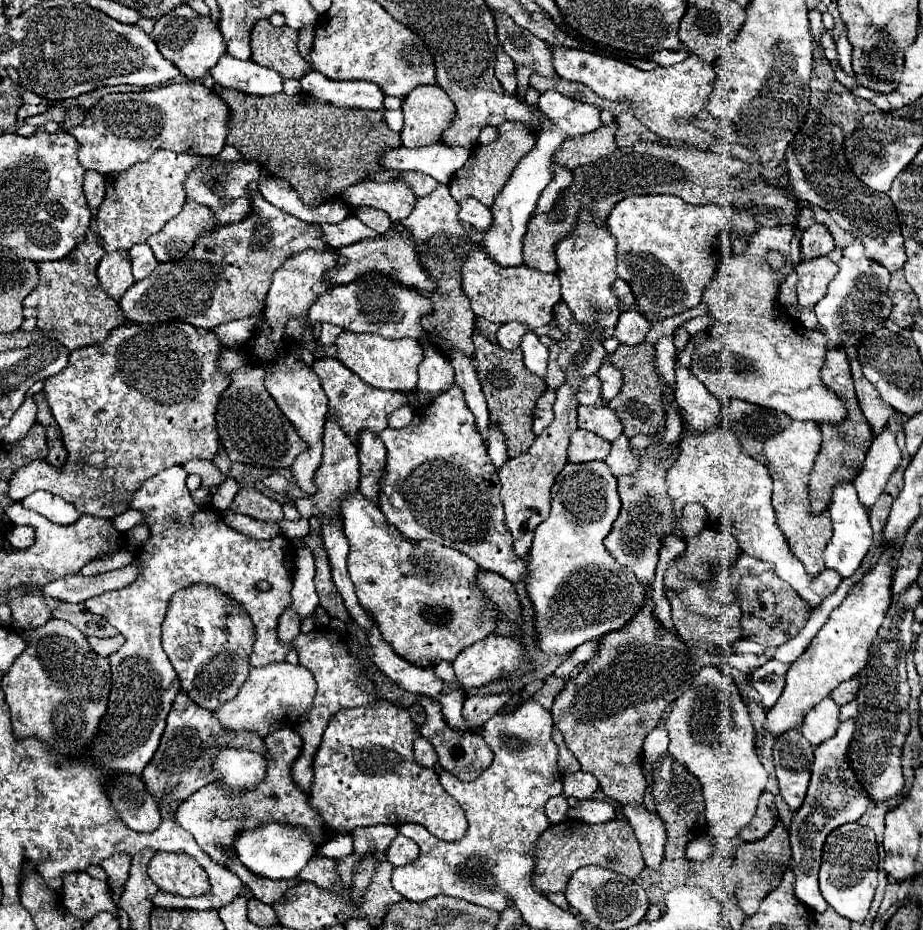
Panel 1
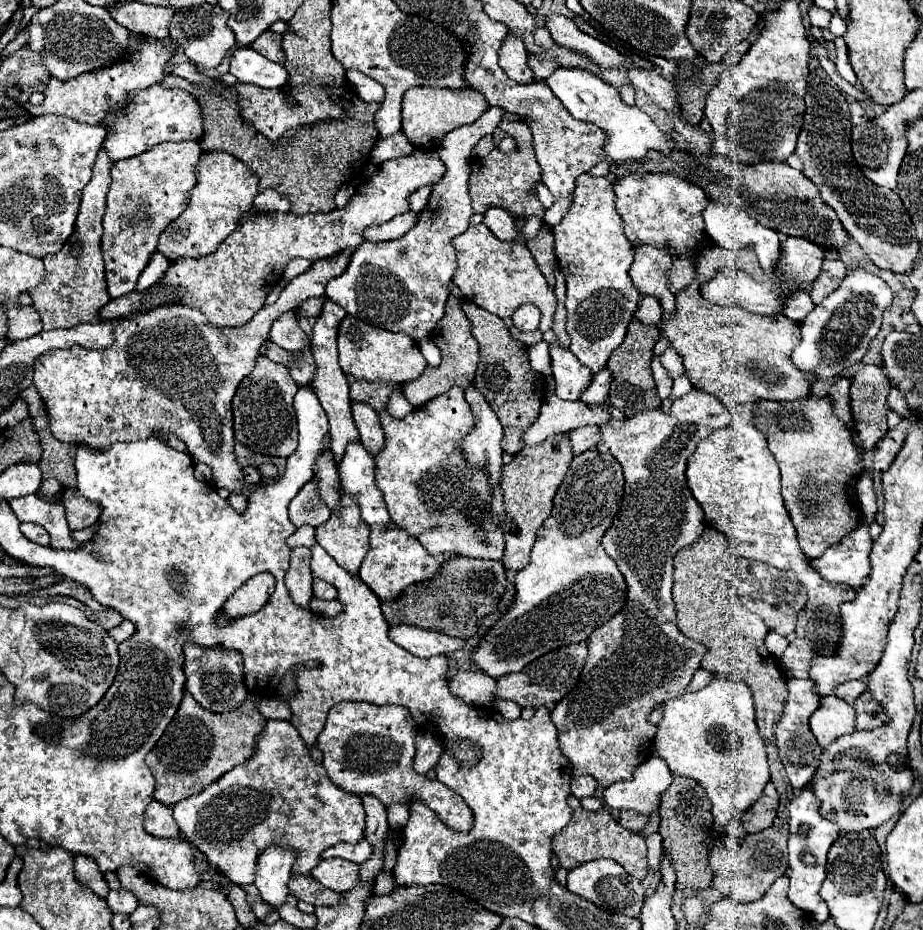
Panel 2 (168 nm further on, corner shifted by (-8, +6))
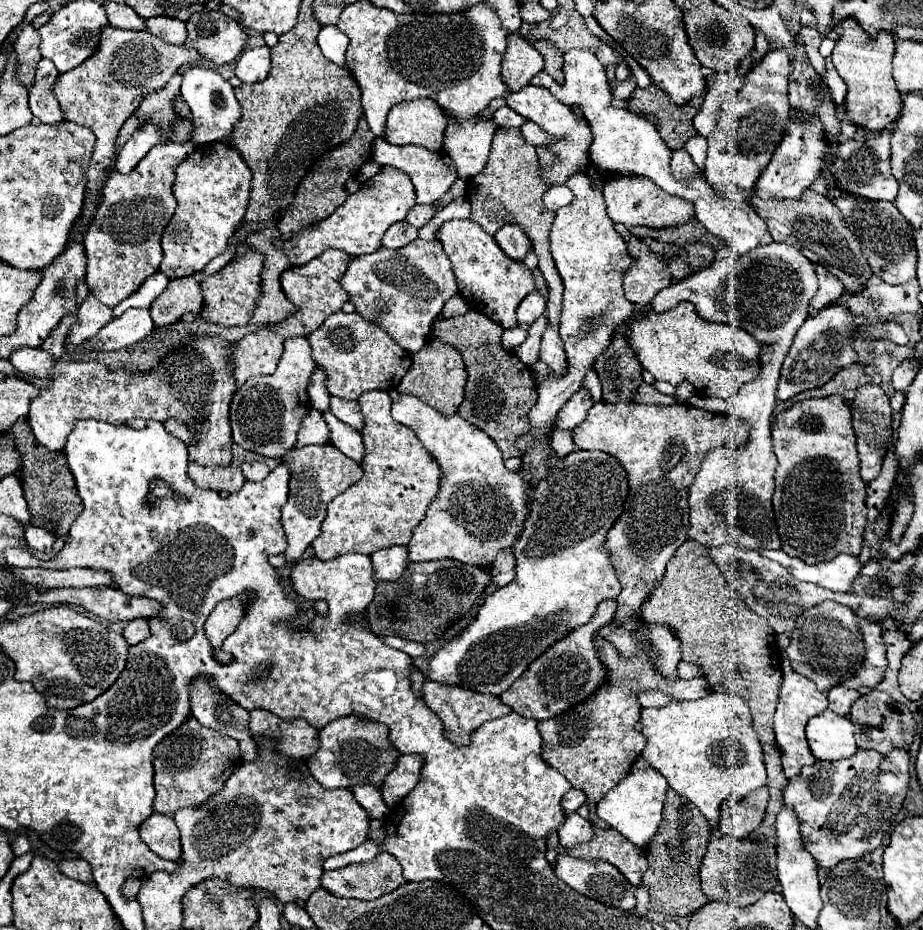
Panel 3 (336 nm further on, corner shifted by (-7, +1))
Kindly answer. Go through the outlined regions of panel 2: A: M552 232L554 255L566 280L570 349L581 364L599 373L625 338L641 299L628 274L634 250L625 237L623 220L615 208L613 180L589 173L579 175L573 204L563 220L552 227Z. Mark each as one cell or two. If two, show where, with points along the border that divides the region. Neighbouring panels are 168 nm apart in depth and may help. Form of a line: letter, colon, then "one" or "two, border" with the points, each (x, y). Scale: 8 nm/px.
A: one

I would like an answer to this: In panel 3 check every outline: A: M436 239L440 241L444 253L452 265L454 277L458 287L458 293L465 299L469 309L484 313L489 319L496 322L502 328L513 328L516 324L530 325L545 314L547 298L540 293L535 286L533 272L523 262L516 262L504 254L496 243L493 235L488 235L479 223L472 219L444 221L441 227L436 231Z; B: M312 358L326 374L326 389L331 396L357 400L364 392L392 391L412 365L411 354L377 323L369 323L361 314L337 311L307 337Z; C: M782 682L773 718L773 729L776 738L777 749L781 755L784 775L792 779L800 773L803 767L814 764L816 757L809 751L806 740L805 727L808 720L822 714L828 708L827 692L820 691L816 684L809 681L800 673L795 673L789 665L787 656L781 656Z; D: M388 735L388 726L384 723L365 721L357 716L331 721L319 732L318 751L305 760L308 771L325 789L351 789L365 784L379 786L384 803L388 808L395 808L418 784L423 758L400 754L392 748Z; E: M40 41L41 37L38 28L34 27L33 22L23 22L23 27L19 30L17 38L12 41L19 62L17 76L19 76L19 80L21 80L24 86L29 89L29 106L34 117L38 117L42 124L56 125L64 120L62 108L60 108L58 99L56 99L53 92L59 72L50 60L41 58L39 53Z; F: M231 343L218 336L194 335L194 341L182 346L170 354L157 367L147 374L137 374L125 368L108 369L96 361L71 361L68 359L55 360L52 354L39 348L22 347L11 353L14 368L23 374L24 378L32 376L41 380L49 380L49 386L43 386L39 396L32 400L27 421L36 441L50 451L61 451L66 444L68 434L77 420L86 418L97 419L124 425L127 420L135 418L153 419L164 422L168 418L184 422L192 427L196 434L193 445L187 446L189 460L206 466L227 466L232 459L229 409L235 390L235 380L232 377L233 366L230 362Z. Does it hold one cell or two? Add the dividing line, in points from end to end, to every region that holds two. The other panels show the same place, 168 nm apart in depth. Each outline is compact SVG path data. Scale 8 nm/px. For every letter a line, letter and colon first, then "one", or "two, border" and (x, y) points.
A: two, border (535, 286), (517, 305), (514, 314), (516, 323)
B: one
C: one
D: two, border (400, 754), (396, 758), (393, 767), (383, 778), (381, 786)
E: two, border (41, 58), (35, 64), (34, 79), (30, 89)
F: one

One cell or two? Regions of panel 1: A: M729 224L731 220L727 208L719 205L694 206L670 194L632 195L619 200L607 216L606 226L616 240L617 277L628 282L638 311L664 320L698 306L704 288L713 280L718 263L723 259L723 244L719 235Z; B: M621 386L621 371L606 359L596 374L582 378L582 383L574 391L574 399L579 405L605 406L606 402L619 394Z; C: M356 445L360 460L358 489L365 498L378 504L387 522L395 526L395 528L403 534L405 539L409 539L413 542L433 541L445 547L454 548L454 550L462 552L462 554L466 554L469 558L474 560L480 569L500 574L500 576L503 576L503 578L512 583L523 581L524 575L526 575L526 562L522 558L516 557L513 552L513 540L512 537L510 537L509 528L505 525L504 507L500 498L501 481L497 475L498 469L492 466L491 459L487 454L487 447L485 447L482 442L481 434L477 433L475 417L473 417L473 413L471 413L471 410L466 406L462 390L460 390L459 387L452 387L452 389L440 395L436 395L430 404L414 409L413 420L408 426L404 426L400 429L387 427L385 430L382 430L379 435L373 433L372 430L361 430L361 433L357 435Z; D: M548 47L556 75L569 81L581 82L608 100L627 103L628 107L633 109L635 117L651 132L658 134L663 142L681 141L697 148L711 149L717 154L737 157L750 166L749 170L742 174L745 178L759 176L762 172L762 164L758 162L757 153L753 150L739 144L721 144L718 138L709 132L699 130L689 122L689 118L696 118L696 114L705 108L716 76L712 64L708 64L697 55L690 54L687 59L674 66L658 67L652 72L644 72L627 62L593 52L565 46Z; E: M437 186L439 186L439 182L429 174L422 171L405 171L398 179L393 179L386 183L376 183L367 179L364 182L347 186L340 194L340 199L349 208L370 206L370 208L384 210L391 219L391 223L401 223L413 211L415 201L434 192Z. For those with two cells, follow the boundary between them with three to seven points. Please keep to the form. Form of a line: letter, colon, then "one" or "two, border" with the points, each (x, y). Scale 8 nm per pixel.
A: one
B: two, border (596, 374), (600, 381), (601, 401), (604, 404)
C: two, border (379, 435), (386, 450), (386, 457), (383, 472), (378, 482), (378, 503)
D: one
E: two, border (397, 180), (400, 180), (417, 199)

